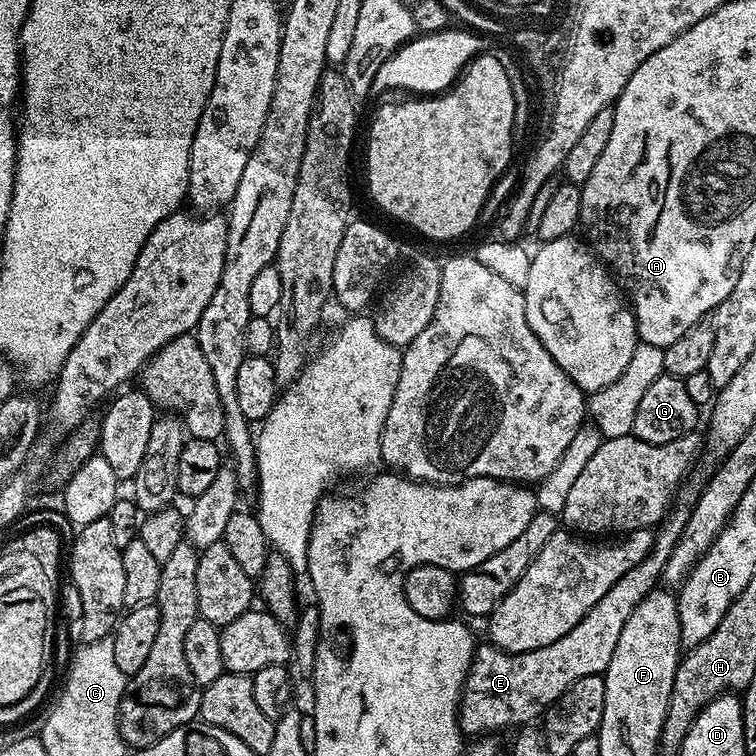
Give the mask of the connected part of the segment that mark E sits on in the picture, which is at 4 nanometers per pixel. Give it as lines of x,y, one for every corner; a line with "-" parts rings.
681,487
678,499
673,503
669,513
660,521
652,538
652,549
646,554
638,566
626,570
614,586
558,642
538,650
521,653
502,651
497,646
481,643
472,656
471,670
464,680
464,688
460,696
460,708
457,720
460,731
466,736
488,734
490,730
500,730
508,726
518,728
536,719
549,705
578,678
599,676
610,666
610,658
614,658
614,646
618,646
618,637
622,635
622,626
626,626
626,618
634,614
634,606
646,598
652,589
661,583
664,567
674,554
678,538
682,530
686,530
686,522
692,513
692,507
700,497
700,488

